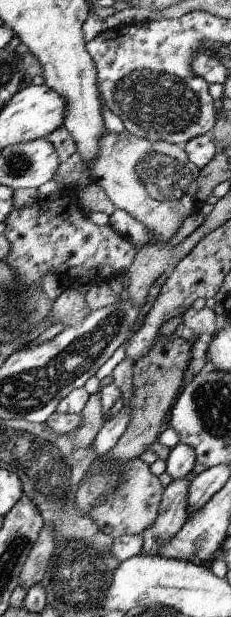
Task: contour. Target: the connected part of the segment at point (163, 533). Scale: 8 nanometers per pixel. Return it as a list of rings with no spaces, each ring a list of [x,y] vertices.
[[[192,470],[185,479],[173,479],[164,488],[157,523],[152,527],[155,539],[167,541],[169,537],[175,537],[175,533],[183,527],[185,521],[189,518],[187,489],[189,489],[189,483],[195,477],[197,477],[197,474]]]

